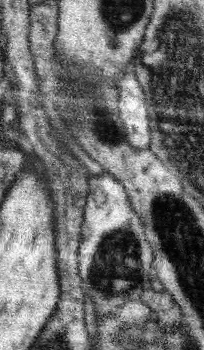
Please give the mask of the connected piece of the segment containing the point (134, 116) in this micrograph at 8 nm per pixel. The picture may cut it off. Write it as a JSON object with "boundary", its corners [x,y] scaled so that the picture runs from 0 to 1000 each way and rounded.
{"boundary":[[[662,186],[623,191],[613,220],[583,231],[574,249],[593,254],[583,317],[603,357],[623,369],[623,403],[662,431],[730,431],[750,414],[740,334],[730,334],[711,260],[672,226]]]}

